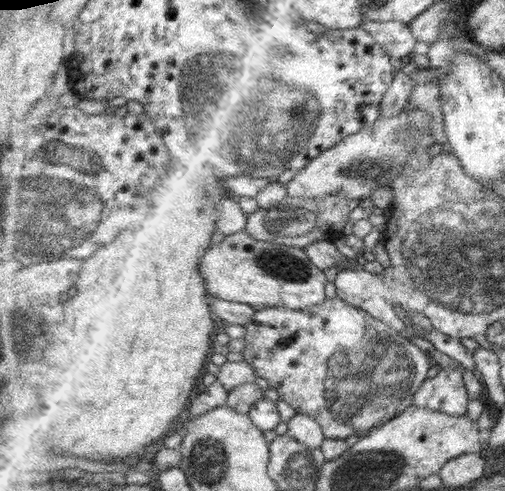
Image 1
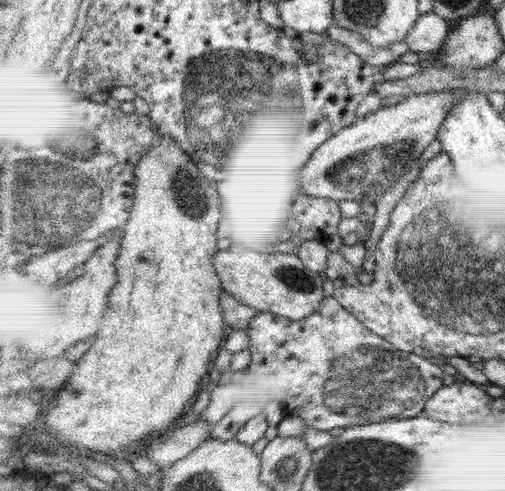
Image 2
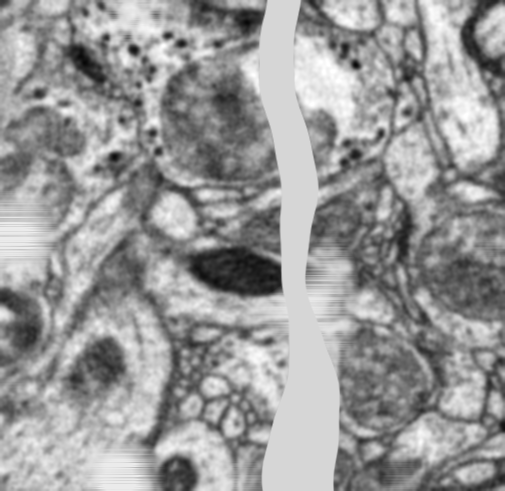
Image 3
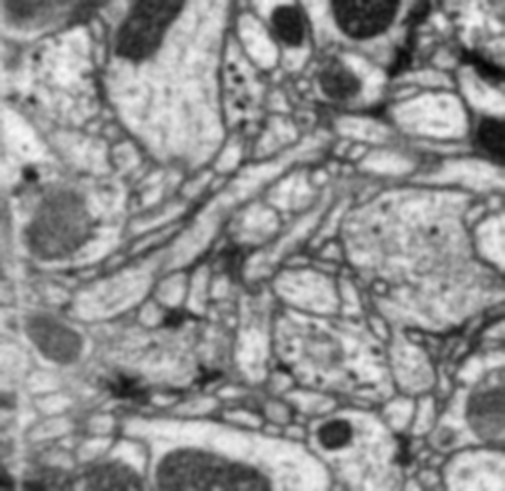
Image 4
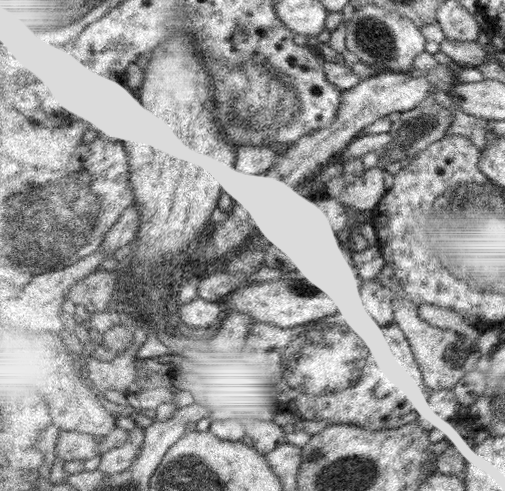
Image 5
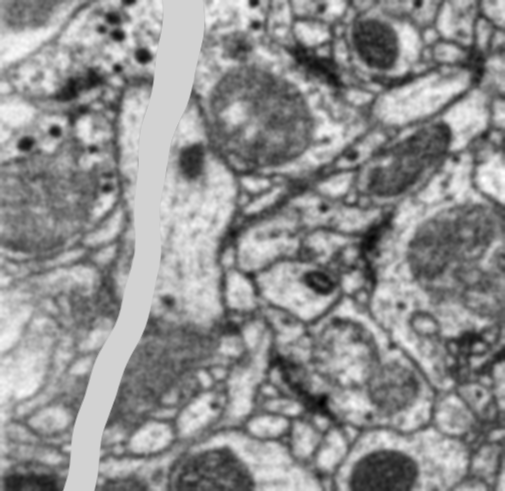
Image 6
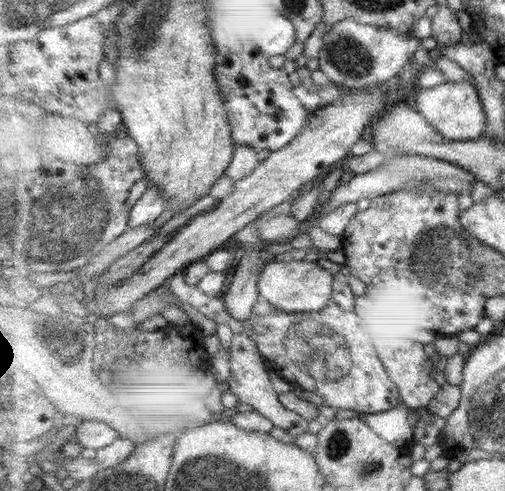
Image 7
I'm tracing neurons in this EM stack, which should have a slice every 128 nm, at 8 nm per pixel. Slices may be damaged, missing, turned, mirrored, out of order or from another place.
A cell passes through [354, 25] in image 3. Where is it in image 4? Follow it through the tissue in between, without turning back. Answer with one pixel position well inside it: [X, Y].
[257, 41]

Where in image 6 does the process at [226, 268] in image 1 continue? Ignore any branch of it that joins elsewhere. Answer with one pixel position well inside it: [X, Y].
[309, 291]

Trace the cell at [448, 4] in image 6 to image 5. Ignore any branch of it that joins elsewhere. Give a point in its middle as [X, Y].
[458, 25]

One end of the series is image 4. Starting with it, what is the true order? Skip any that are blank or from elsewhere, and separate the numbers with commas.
4, 7, 5, 6, 2, 1, 3

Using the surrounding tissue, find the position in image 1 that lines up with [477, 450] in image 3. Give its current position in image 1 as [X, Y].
[462, 445]

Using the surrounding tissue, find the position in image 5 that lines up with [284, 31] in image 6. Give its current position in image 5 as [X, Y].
[289, 6]

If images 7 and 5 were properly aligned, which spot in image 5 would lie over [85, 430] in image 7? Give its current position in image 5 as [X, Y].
[78, 443]

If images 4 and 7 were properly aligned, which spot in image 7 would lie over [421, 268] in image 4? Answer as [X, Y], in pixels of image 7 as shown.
[415, 264]

